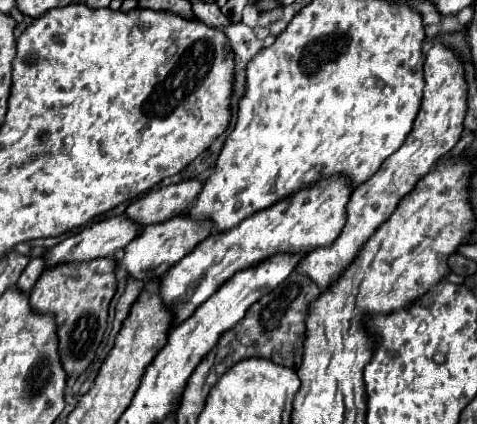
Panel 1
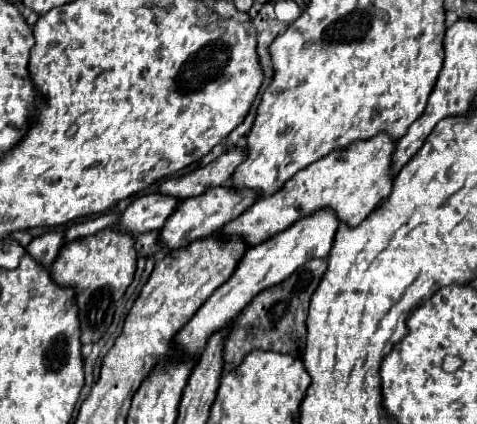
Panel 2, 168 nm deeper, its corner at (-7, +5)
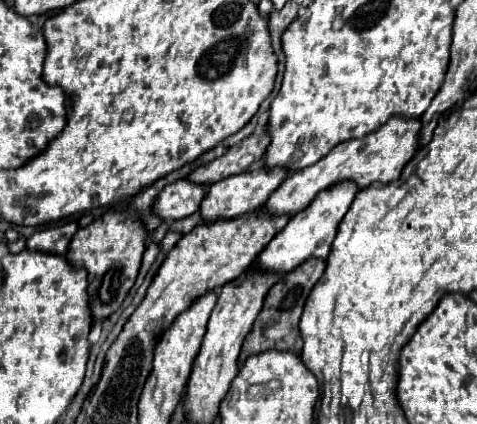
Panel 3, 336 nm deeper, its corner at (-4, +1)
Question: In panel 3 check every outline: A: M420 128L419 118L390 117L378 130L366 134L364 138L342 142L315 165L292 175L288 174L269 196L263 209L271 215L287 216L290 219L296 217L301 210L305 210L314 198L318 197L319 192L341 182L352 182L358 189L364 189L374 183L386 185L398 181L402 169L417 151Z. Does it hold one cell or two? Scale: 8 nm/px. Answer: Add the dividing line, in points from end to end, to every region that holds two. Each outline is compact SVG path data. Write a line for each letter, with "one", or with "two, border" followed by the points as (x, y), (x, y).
A: one

